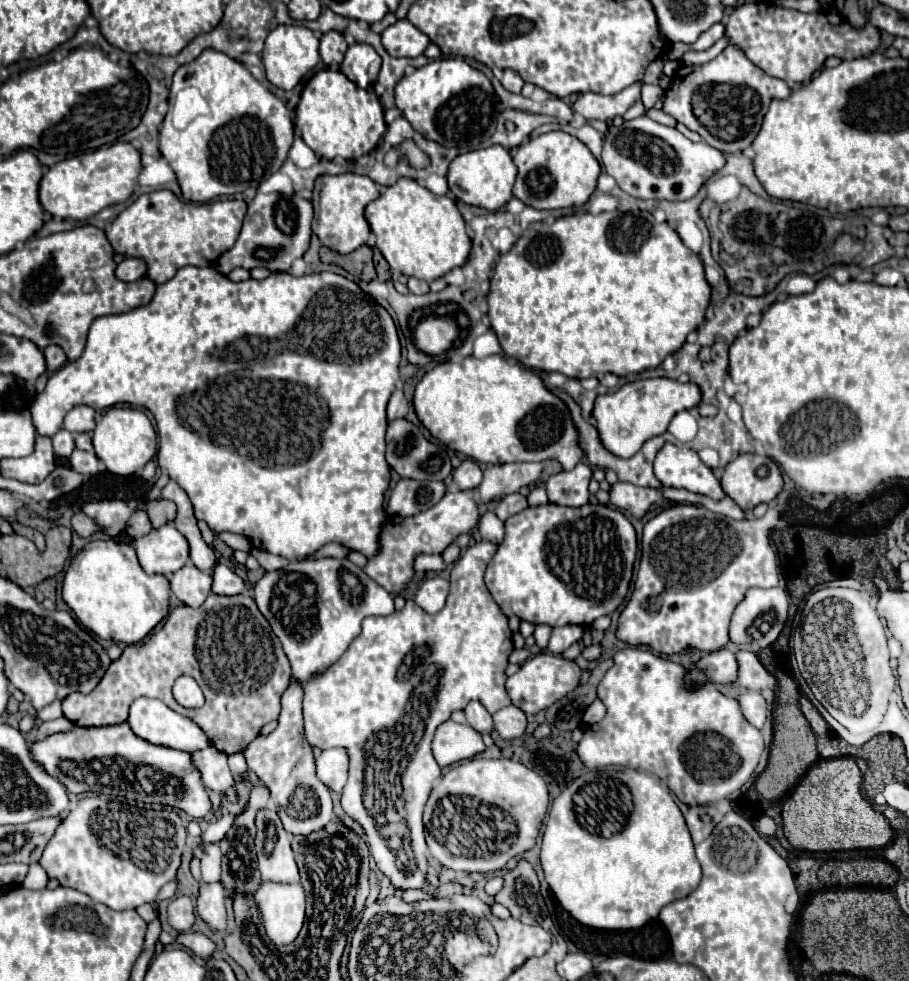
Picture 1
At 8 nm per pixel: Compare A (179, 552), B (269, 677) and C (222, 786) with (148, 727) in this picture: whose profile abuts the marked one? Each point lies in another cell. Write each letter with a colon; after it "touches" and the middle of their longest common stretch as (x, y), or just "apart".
A: apart
B: touches (174, 711)
C: touches (201, 749)

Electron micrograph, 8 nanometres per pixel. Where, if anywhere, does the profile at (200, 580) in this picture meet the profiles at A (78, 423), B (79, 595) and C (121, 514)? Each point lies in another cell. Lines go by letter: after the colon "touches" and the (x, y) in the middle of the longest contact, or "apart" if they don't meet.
A: apart
B: touches (169, 585)
C: apart

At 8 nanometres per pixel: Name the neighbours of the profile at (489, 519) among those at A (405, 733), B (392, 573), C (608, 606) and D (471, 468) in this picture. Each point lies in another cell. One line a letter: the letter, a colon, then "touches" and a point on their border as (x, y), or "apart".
A: touches (490, 541)
B: touches (479, 518)
C: touches (504, 533)
D: apart

